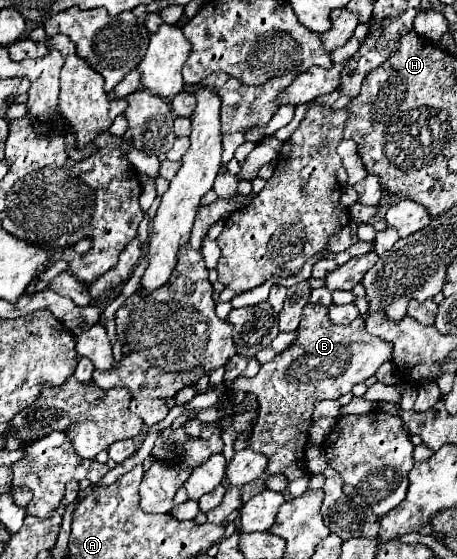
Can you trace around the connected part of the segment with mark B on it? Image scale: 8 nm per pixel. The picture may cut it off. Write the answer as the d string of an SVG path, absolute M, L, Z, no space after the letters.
M308 303L298 327L298 339L280 353L274 361L264 363L256 377L236 377L232 387L242 387L258 399L258 417L252 425L250 447L268 457L266 473L248 485L240 487L240 501L246 503L254 495L266 489L266 479L272 475L284 475L288 483L306 475L304 449L308 441L306 429L312 423L312 407L318 399L338 399L350 393L356 383L364 383L378 367L392 357L390 343L370 335L364 329L364 319L356 317L350 325L334 325L328 315L328 307Z

